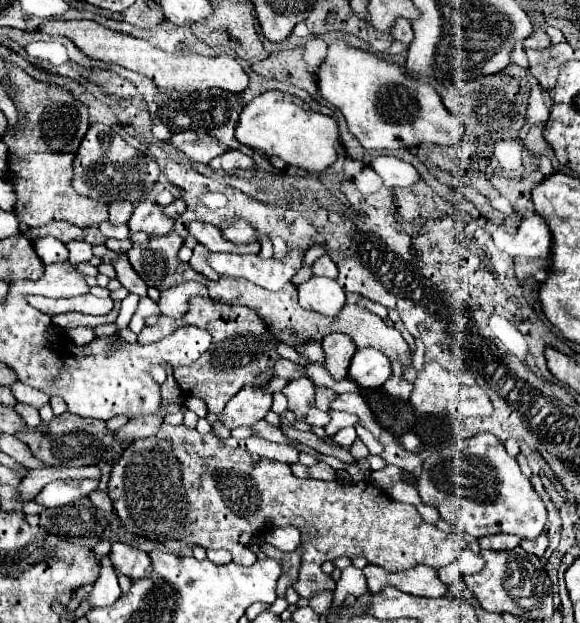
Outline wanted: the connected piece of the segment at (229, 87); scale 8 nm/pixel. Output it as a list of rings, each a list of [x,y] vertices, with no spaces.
[[[47,19],[39,25],[39,31],[45,35],[63,35],[71,39],[83,55],[89,59],[97,59],[103,63],[111,65],[121,65],[129,71],[141,73],[147,79],[153,81],[153,85],[161,93],[169,91],[205,91],[205,89],[223,89],[229,93],[241,93],[247,87],[247,73],[241,69],[241,65],[229,57],[229,55],[219,55],[219,57],[203,57],[203,55],[179,55],[179,53],[167,53],[157,49],[145,39],[129,37],[123,33],[115,33],[105,29],[103,25],[95,21],[61,21],[61,19]]]

